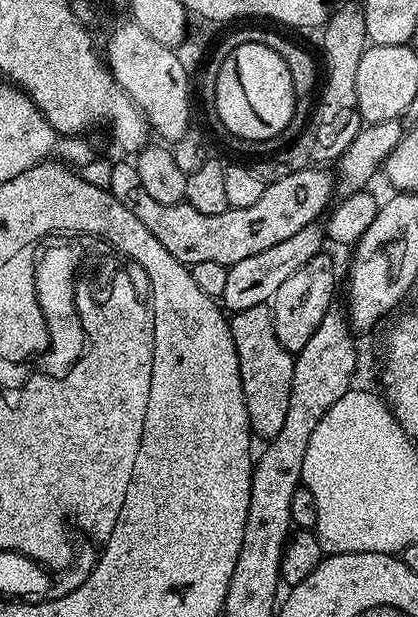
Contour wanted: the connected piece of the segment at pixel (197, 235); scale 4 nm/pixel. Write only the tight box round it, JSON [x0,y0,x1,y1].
[107,163,335,266]

